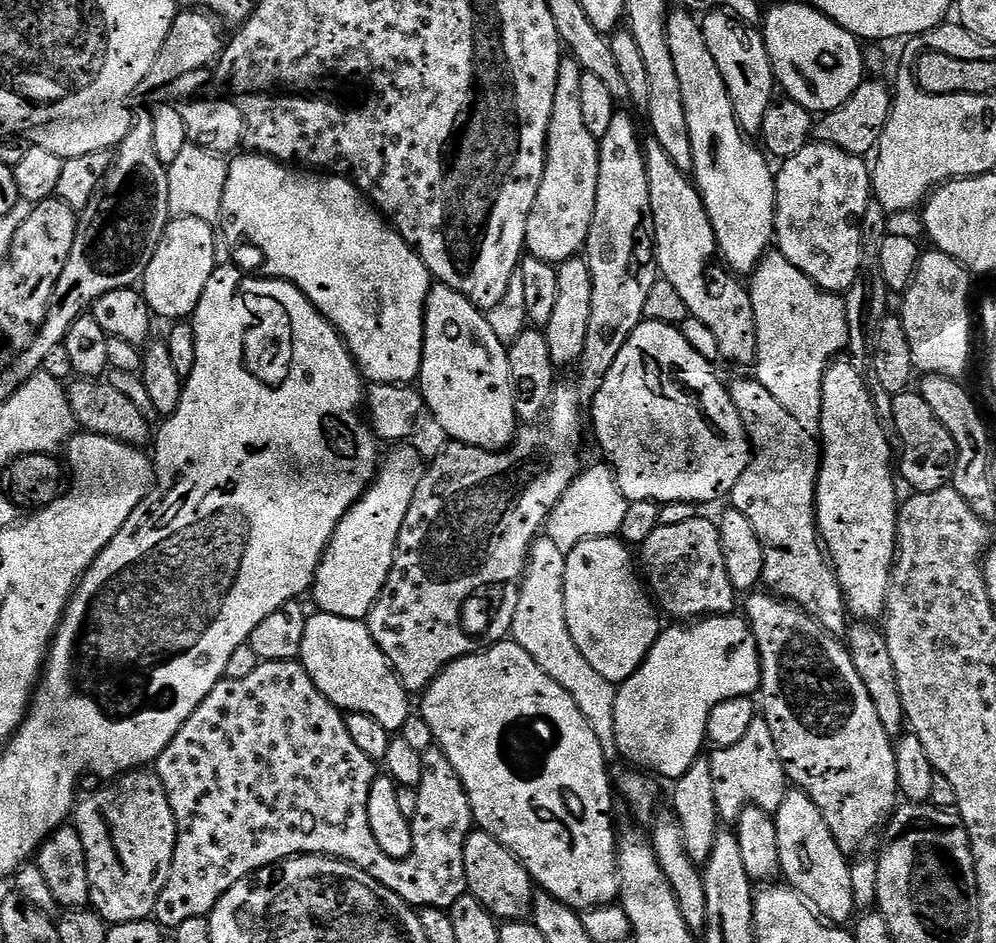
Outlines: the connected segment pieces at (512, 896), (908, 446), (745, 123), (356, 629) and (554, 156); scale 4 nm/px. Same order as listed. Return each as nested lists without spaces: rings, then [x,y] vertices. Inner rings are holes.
[[[473,830],[464,843],[464,865],[468,892],[490,915],[500,922],[524,922],[532,914],[534,881],[532,875],[520,865],[520,860],[510,850],[506,850],[490,834]]]
[[[919,391],[895,393],[892,402],[893,418],[904,447],[898,460],[899,475],[909,483],[913,493],[937,492],[951,481],[952,471],[956,469],[956,443],[950,430],[938,422],[934,410],[926,406],[926,398],[922,398]]]
[[[726,11],[707,13],[703,17],[702,27],[706,46],[710,46],[710,55],[714,57],[714,63],[722,74],[722,82],[726,82],[726,90],[730,94],[730,102],[734,106],[734,114],[740,123],[741,132],[759,133],[762,118],[766,118],[766,110],[774,103],[772,63],[764,45],[763,35],[755,27],[741,23]]]
[[[321,611],[309,615],[298,660],[304,665],[306,674],[310,674],[314,686],[318,686],[335,708],[345,713],[370,714],[370,718],[382,722],[388,732],[401,731],[410,715],[410,693],[397,678],[386,654],[382,654],[374,642],[365,621],[338,618]]]
[[[575,58],[561,59],[558,86],[554,90],[554,110],[548,127],[542,186],[538,186],[538,198],[534,198],[534,210],[530,210],[524,239],[527,255],[557,266],[585,251],[590,222],[594,218],[594,202],[598,198],[600,146],[594,134],[586,130],[586,121],[582,118],[581,75],[580,63]]]

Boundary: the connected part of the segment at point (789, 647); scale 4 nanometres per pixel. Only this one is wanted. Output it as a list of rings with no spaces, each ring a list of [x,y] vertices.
[[[757,590],[747,597],[746,619],[760,655],[760,687],[758,704],[765,722],[774,734],[778,758],[789,781],[799,791],[806,793],[822,810],[834,842],[845,854],[856,854],[860,847],[885,827],[886,821],[898,807],[900,787],[893,737],[882,730],[882,722],[854,670],[847,647],[837,637],[830,635],[810,614],[767,590]]]

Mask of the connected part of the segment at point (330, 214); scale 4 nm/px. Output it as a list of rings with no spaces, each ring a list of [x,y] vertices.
[[[259,154],[244,155],[248,156],[237,155],[235,157],[237,160],[233,159],[229,163],[226,190],[222,194],[219,231],[224,232],[228,239],[231,263],[249,274],[259,274],[265,278],[286,280],[300,289],[305,298],[344,337],[344,343],[348,345],[348,351],[355,358],[356,367],[360,369],[365,381],[372,384],[411,383],[415,381],[420,374],[422,354],[424,353],[424,307],[428,301],[428,294],[434,287],[434,277],[422,262],[422,258],[397,234],[395,228],[380,215],[379,211],[370,203],[368,197],[343,175],[309,174],[307,171],[297,170],[287,164],[281,164],[278,160],[271,160],[269,156]]]

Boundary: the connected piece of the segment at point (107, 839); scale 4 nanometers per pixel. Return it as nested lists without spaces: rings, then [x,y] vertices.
[[[133,770],[109,784],[112,784],[109,788],[79,801],[74,812],[74,827],[86,850],[91,907],[111,926],[147,920],[155,913],[158,898],[170,878],[176,849],[176,819],[170,810],[166,790],[155,771]]]

